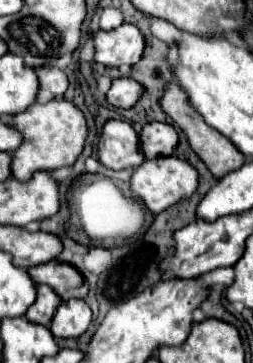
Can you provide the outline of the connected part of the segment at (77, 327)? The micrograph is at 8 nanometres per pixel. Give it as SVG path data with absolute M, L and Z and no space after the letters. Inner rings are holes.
M83 300L63 302L51 324L51 332L57 338L79 338L91 326L91 308Z

